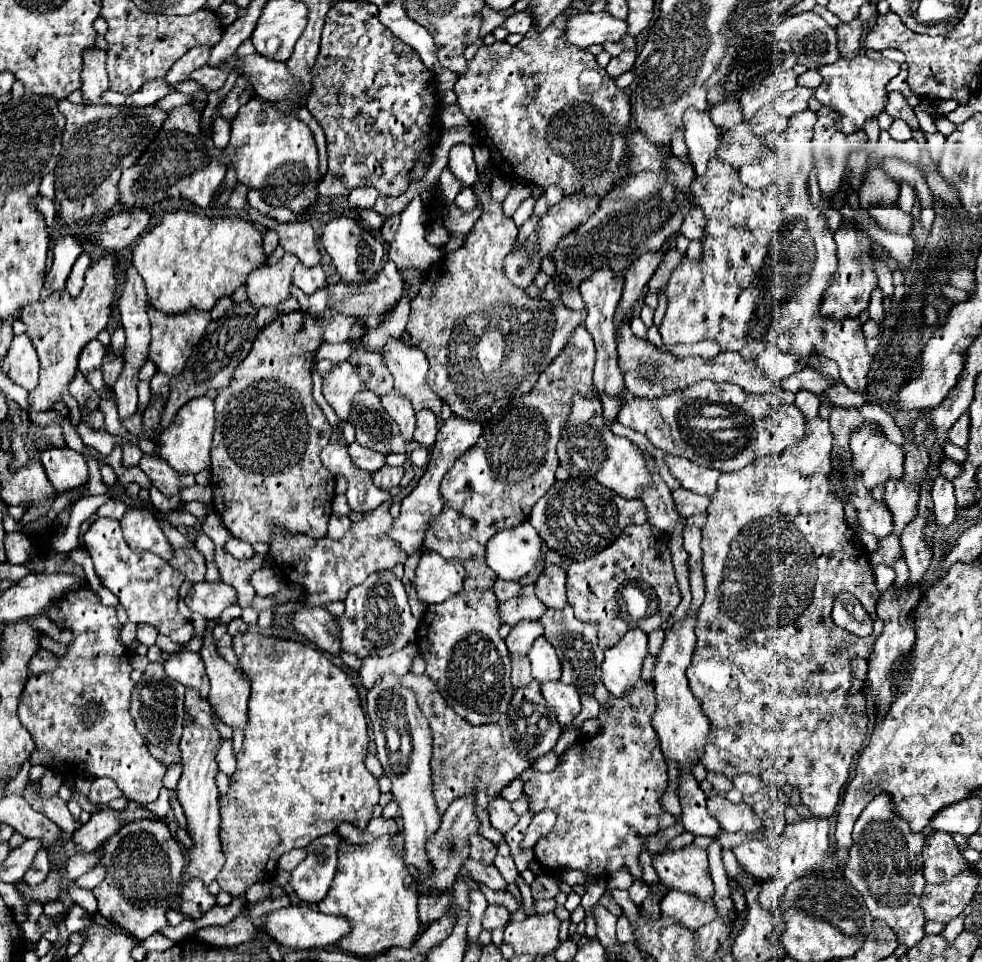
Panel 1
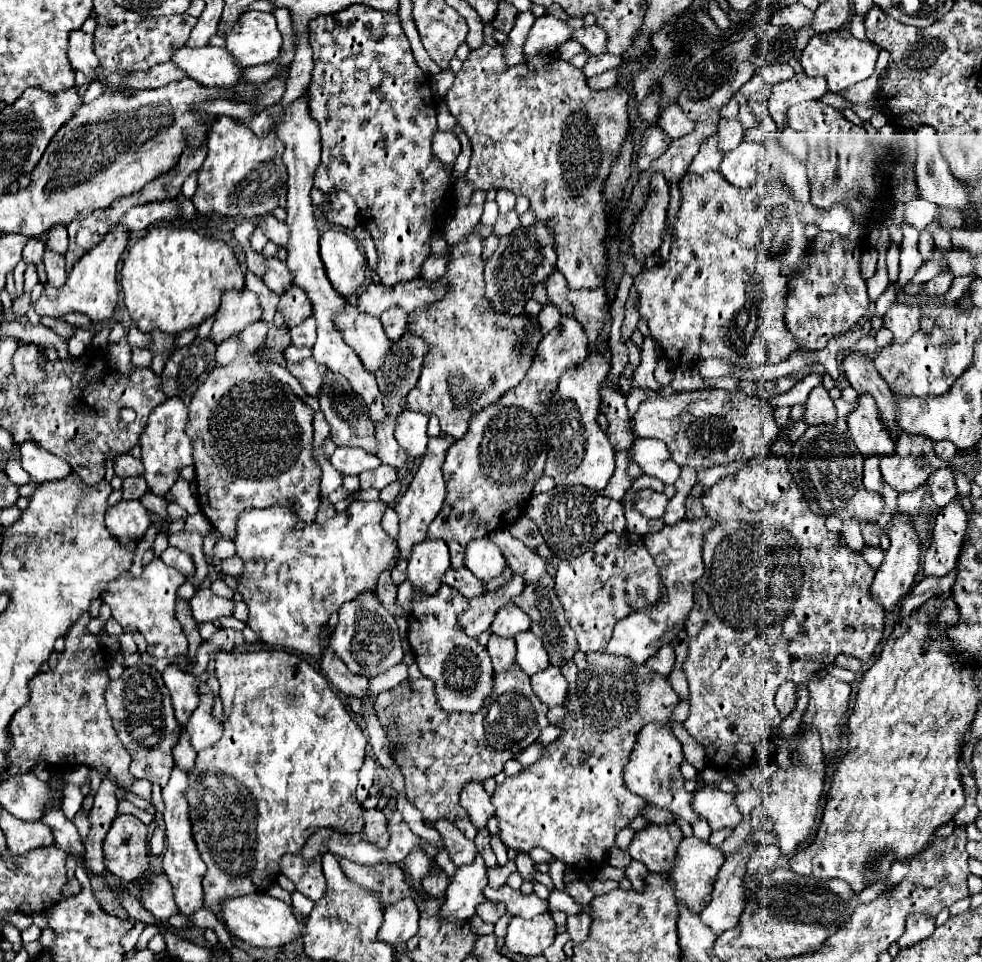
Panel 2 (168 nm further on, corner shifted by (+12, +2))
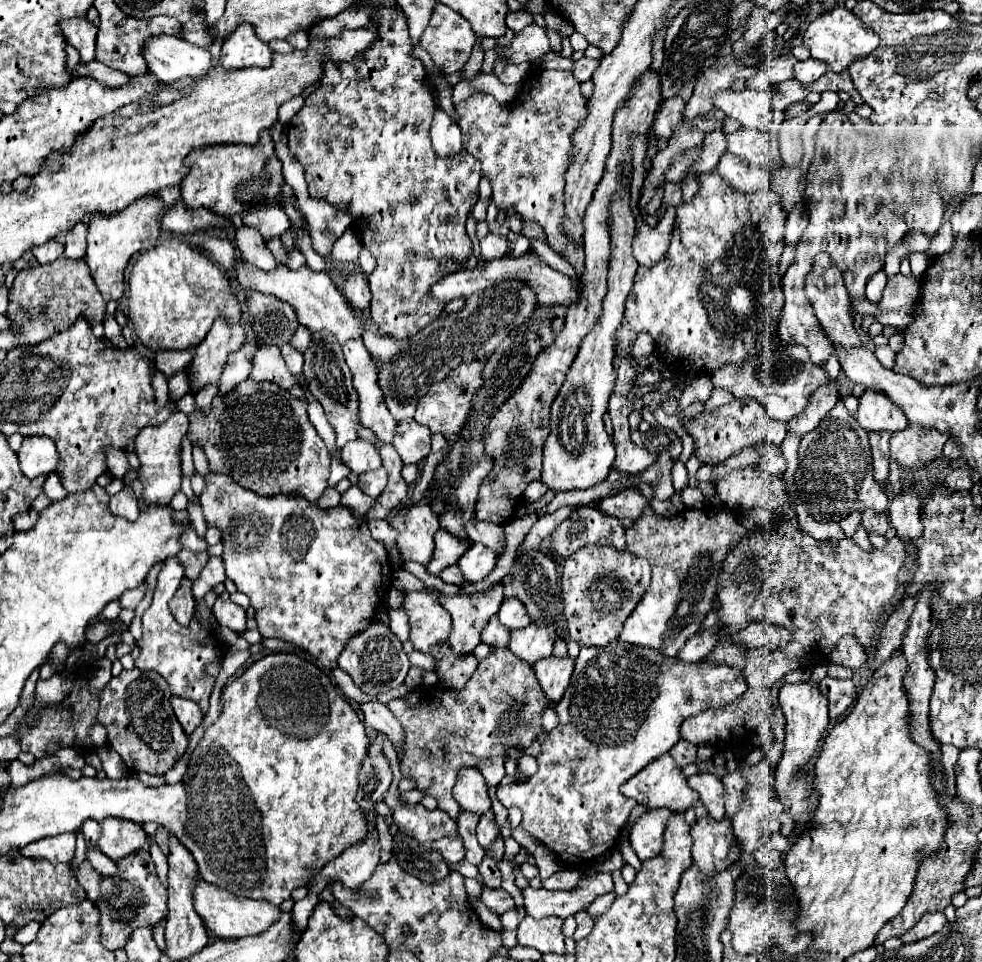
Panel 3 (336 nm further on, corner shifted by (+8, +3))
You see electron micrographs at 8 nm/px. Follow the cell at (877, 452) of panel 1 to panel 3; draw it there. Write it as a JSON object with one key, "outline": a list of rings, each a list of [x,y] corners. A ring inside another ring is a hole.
{"outline":[[[867,389],[859,399],[857,421],[869,431],[901,431],[907,427],[907,417],[885,393]]]}

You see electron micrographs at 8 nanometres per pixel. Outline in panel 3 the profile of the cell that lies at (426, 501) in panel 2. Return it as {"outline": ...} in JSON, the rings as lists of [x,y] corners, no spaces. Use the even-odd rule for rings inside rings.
{"outline":[[[427,497],[419,503],[409,507],[405,515],[405,531],[397,535],[397,549],[403,561],[417,561],[427,567],[431,561],[435,543],[433,535],[439,529],[439,519],[431,511]]]}

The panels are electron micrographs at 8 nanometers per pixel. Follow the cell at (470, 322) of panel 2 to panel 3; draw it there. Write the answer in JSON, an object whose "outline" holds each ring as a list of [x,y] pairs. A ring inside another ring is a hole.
{"outline":[[[485,361],[461,363],[461,369],[449,373],[449,377],[445,377],[445,381],[433,385],[427,391],[427,395],[423,399],[419,399],[413,419],[419,425],[429,427],[431,433],[443,433],[445,437],[459,433],[461,427],[467,421],[467,413],[471,409],[471,397],[481,387],[481,369],[483,369],[483,365],[485,365]]]}

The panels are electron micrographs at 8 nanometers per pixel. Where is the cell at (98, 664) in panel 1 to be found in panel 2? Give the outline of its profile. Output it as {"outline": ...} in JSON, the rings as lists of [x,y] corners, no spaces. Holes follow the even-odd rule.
{"outline":[[[91,612],[81,614],[65,634],[65,650],[59,654],[57,666],[45,674],[37,674],[29,682],[31,698],[17,710],[9,726],[13,730],[13,746],[9,748],[9,772],[13,776],[25,774],[39,762],[45,762],[59,770],[85,764],[97,770],[101,778],[113,778],[121,788],[131,788],[135,782],[129,772],[129,752],[117,738],[105,706],[105,690],[111,682],[107,674],[109,662],[99,636],[87,628],[91,618]]]}

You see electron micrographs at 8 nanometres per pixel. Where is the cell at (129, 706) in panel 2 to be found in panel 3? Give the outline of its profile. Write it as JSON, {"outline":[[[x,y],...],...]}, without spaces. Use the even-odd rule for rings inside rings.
{"outline":[[[139,669],[121,671],[105,685],[97,719],[107,729],[109,747],[121,755],[129,771],[163,775],[185,755],[189,737],[181,729],[169,699],[169,685],[165,685],[159,673],[139,673]]]}

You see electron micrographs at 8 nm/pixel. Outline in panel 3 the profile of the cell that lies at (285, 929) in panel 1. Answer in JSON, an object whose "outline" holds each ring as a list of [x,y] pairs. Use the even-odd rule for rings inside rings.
{"outline":[[[199,879],[193,889],[193,905],[195,905],[199,917],[203,919],[205,927],[211,929],[221,939],[241,939],[241,937],[251,937],[251,935],[263,933],[281,915],[281,909],[267,901],[253,901],[253,899],[237,897],[203,879]]]}

